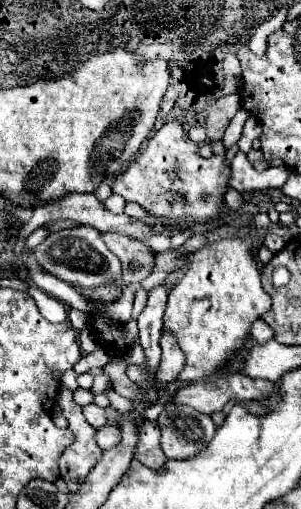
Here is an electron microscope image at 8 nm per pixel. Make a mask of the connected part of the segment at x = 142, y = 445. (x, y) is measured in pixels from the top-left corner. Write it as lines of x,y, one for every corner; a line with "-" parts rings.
147,420
138,422
139,439
135,459
151,469
161,469
165,465
165,453
159,447
159,425
148,423

